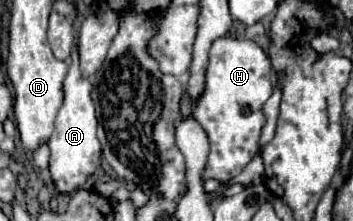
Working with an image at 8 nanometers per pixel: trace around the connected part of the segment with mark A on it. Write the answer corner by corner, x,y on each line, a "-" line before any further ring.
74,53
68,77
64,81
64,103
58,111
54,133
48,139
50,173
54,179
56,191
60,193
80,189
100,163
102,147
96,137
96,115
94,115
94,103
90,99
90,91
92,91
92,85
88,79
82,77
80,67
78,67
78,53

